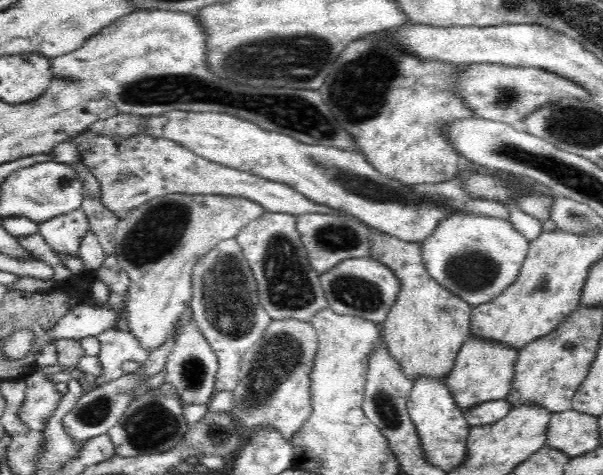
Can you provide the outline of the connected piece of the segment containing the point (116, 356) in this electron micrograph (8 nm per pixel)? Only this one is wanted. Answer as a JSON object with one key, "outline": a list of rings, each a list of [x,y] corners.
{"outline":[[[111,329],[97,336],[101,344],[99,360],[102,365],[102,374],[94,380],[94,384],[82,384],[82,394],[98,385],[116,380],[122,374],[122,363],[134,360],[141,365],[148,360],[148,349],[140,345],[130,330]]]}

